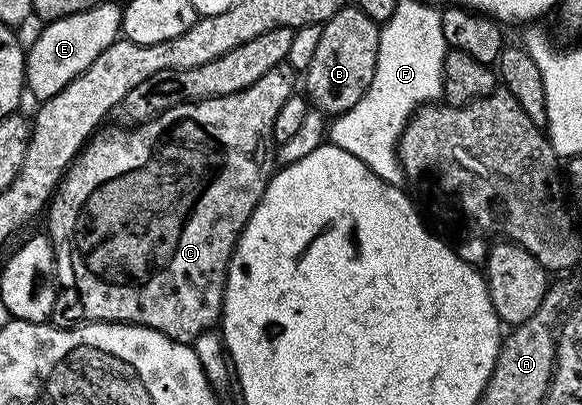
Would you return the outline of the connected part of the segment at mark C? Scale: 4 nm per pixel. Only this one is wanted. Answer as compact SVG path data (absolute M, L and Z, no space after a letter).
M288 61L275 65L275 69L270 69L269 72L263 73L263 77L259 77L259 81L255 81L255 85L247 85L247 89L239 89L239 93L227 93L227 97L211 97L203 101L195 101L194 103L180 103L166 111L160 111L158 115L154 115L146 123L138 123L132 129L121 129L125 131L113 131L110 135L101 135L102 133L94 134L93 138L85 144L80 155L73 160L70 168L65 173L65 178L61 180L57 194L53 196L47 207L47 216L49 215L49 228L47 234L50 241L53 243L53 252L57 258L57 304L53 310L54 316L62 324L77 325L82 321L86 323L134 323L140 327L150 327L159 333L163 333L167 337L171 337L180 343L192 344L195 337L199 337L199 333L204 331L214 330L218 326L221 318L221 307L225 303L225 278L229 272L229 262L233 256L233 250L237 247L237 238L241 236L241 230L247 225L247 221L253 216L253 210L259 205L259 201L263 197L263 193L267 189L269 180L275 174L275 144L273 141L273 126L275 125L275 117L279 113L279 109L283 109L283 101L287 101L287 97L295 94L295 86L299 83L298 72L294 71Z

